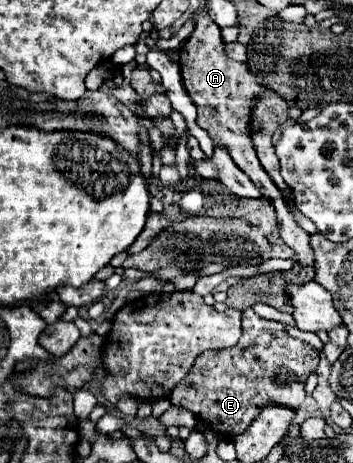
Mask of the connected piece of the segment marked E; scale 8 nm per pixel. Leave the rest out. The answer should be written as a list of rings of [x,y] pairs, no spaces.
[[[246,309],[242,315],[242,337],[238,345],[204,351],[192,365],[190,373],[172,389],[170,403],[196,413],[206,419],[216,433],[230,437],[242,433],[254,421],[262,403],[274,401],[300,407],[306,397],[306,379],[316,367],[318,355],[308,343],[290,337],[278,327],[278,321],[262,319],[252,309]]]

